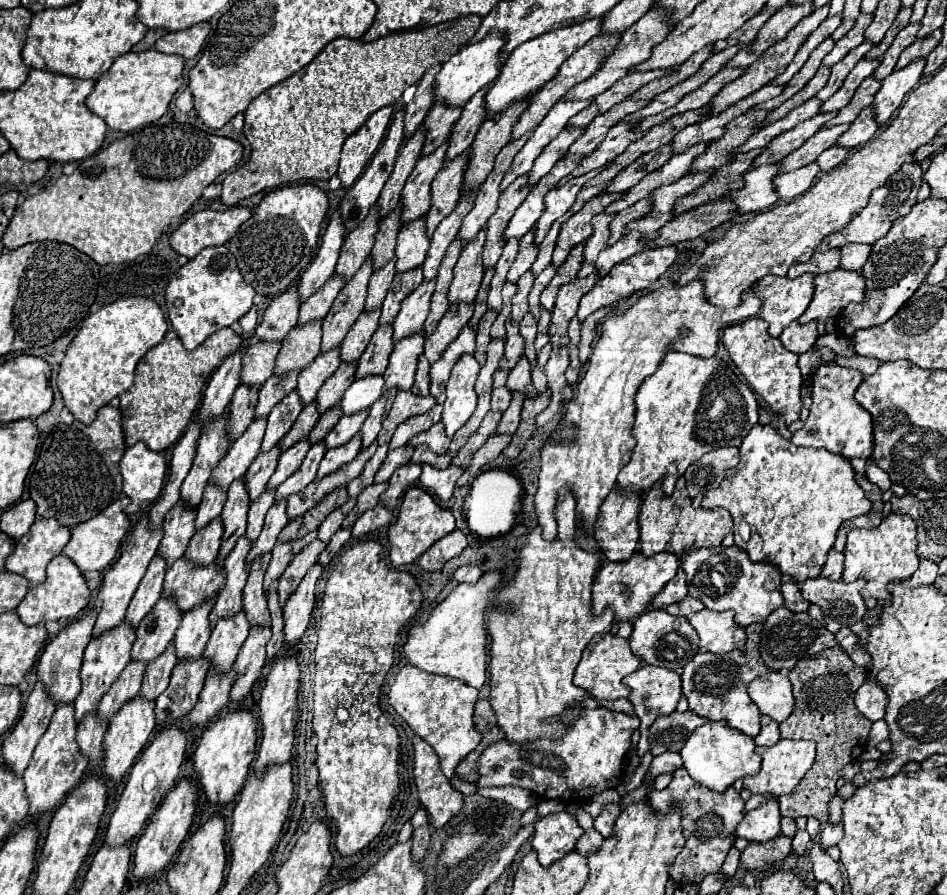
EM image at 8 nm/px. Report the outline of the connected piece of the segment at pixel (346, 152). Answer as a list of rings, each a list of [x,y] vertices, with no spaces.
[[[391,107],[379,109],[365,121],[365,125],[359,131],[355,131],[351,137],[347,137],[343,151],[341,151],[339,171],[337,171],[345,189],[349,189],[359,179],[359,175],[365,171],[369,159],[381,145],[385,131],[389,127],[389,121],[391,121],[391,113],[393,113]]]

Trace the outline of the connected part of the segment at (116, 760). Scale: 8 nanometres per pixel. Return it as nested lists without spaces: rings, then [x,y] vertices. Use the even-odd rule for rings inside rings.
[[[143,697],[133,699],[131,703],[127,703],[125,707],[121,707],[121,711],[117,713],[117,717],[113,717],[109,721],[109,729],[105,733],[105,757],[103,757],[103,777],[107,777],[109,781],[113,781],[115,785],[121,783],[123,775],[131,769],[131,765],[137,761],[137,757],[141,755],[141,751],[147,747],[147,743],[151,741],[151,735],[155,731],[155,703],[145,701]]]

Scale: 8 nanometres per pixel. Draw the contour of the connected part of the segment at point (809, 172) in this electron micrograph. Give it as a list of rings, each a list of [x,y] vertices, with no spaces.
[[[809,163],[797,171],[777,175],[773,179],[773,187],[775,187],[781,201],[791,201],[791,199],[799,197],[801,193],[805,193],[813,185],[813,179],[817,175],[819,175],[819,165]]]

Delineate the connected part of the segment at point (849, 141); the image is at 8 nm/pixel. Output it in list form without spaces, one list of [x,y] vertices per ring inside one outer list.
[[[867,107],[857,115],[857,119],[851,123],[851,127],[837,139],[837,145],[841,143],[841,147],[845,147],[845,149],[861,147],[867,141],[871,141],[877,131],[879,131],[879,125],[873,119],[871,107]]]

